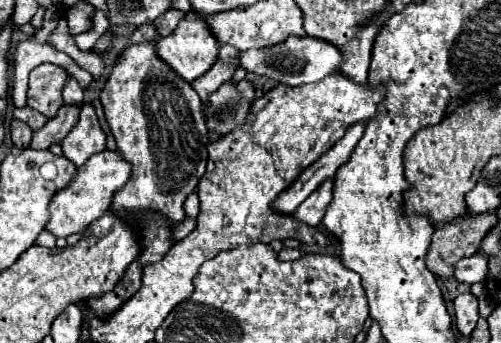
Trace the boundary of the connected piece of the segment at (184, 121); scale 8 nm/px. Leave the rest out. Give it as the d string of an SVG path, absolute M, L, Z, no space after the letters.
M145 42L145 44L133 44L129 46L119 60L115 62L111 76L101 92L101 104L105 110L105 118L113 130L113 136L117 140L117 150L131 164L131 178L127 184L123 184L113 198L111 210L115 214L123 214L123 220L135 222L139 226L139 234L143 234L143 254L131 266L127 266L127 274L119 278L117 286L113 292L107 292L101 298L91 298L87 306L95 310L101 318L107 318L107 314L113 314L119 308L119 302L127 302L135 290L141 286L141 274L147 264L153 264L161 260L167 250L173 246L173 228L185 220L185 210L183 202L185 198L197 188L201 176L205 174L205 164L207 164L207 146L209 146L209 132L207 124L203 118L203 108L201 100L191 88L189 82L179 78L165 62L155 58L155 44Z

